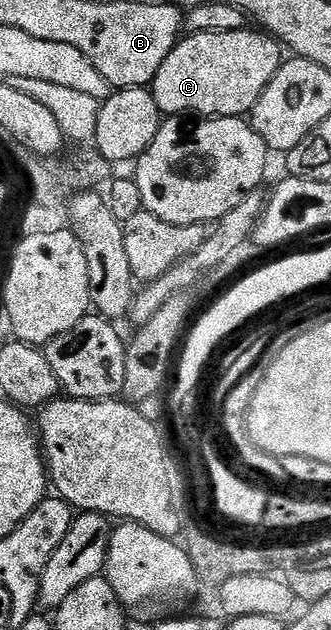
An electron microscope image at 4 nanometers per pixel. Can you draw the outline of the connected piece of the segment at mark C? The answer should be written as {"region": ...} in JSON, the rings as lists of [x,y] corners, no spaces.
{"region":[[[246,26],[234,32],[195,32],[178,40],[176,46],[171,50],[171,54],[167,54],[163,66],[159,66],[159,74],[153,79],[151,85],[153,97],[161,108],[162,113],[185,114],[181,112],[198,112],[198,117],[201,118],[216,118],[219,116],[235,116],[241,118],[246,114],[252,113],[254,106],[256,106],[259,102],[259,98],[263,94],[263,90],[269,85],[271,78],[275,78],[275,74],[281,69],[283,63],[283,55],[281,56],[281,52],[283,53],[283,48],[274,37],[261,30],[252,32],[251,28],[252,27]]]}

